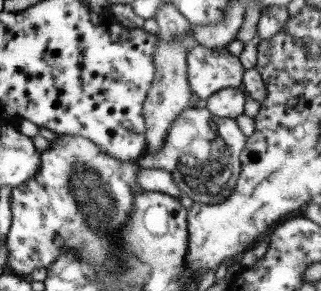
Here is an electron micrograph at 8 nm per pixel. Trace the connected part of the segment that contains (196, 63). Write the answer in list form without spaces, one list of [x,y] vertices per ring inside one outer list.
[[[193,44],[186,54],[186,76],[189,90],[200,100],[206,99],[223,88],[235,88],[241,84],[244,68],[237,56],[231,55],[226,48],[205,48]]]

